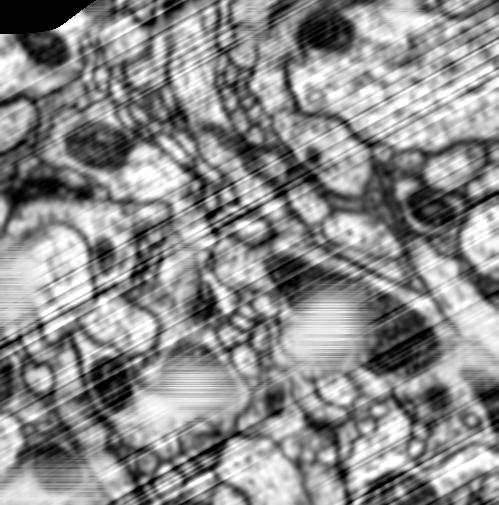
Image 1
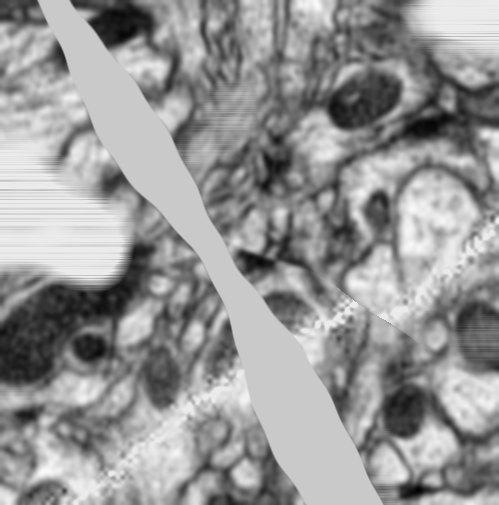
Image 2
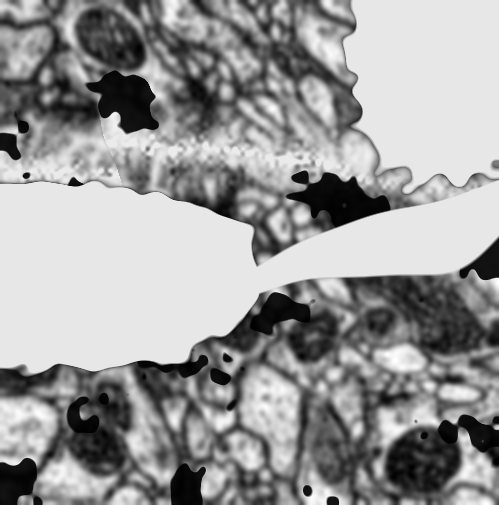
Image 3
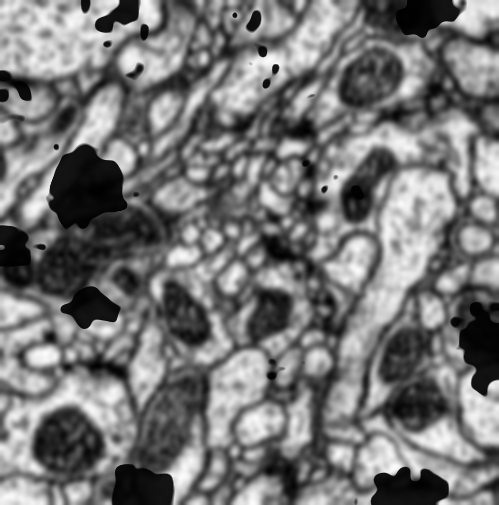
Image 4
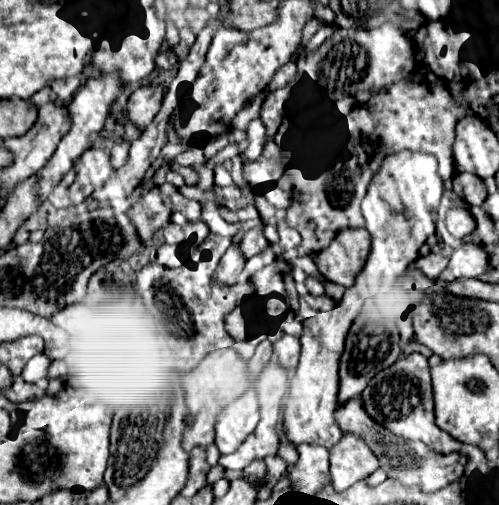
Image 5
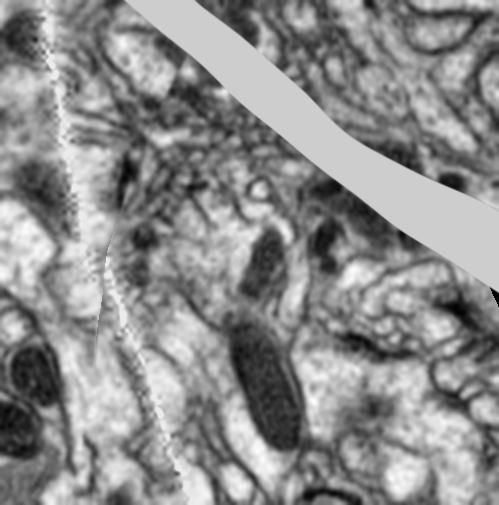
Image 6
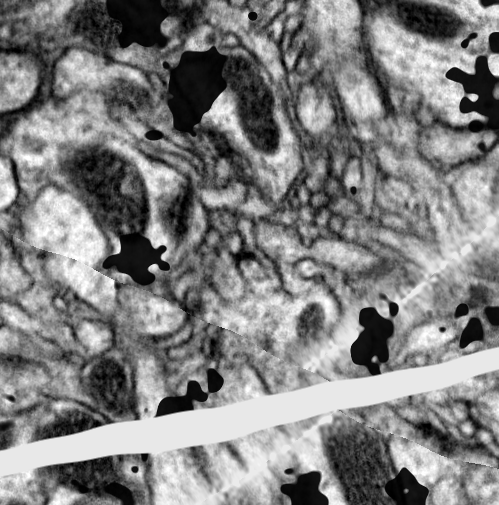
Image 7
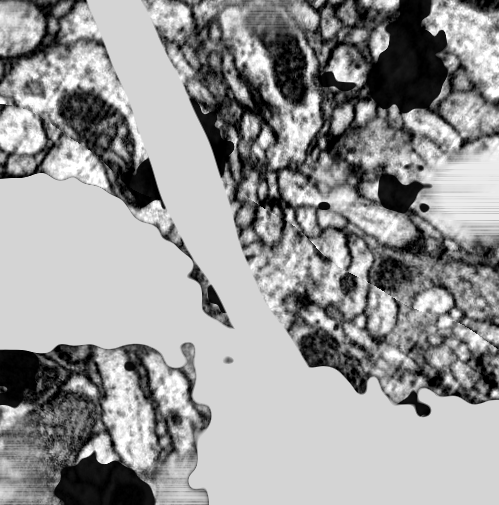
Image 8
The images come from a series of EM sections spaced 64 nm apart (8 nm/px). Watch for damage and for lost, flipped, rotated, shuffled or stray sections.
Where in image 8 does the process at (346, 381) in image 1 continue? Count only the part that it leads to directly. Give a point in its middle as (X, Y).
(436, 300)

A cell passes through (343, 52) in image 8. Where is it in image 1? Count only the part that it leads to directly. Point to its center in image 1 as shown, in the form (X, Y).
(312, 209)

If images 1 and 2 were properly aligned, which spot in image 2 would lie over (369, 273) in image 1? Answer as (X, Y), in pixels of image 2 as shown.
(36, 282)

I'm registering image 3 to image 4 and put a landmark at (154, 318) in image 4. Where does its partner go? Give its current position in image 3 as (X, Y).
(348, 342)

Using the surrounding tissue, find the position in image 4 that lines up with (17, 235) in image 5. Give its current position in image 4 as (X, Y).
(33, 220)

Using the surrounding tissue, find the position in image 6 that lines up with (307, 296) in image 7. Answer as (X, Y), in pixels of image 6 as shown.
(263, 219)

